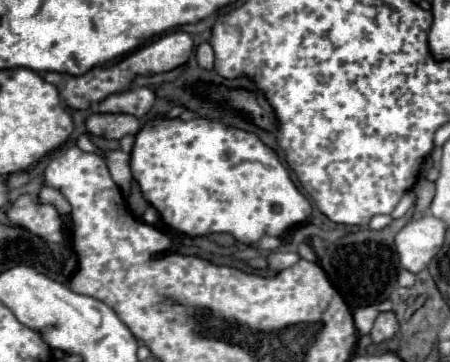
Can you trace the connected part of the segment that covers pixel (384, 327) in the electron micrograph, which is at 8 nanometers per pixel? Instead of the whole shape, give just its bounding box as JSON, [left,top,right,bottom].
[372,311,400,345]

